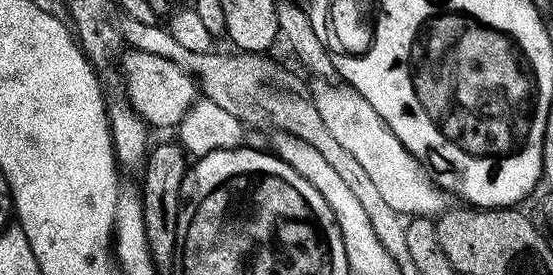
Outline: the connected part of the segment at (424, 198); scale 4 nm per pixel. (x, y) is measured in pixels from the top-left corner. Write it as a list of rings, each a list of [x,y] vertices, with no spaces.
[[[317,81],[313,84],[311,100],[323,117],[328,132],[359,161],[360,168],[371,177],[372,184],[379,189],[380,196],[391,205],[391,209],[402,217],[436,217],[446,210],[446,192],[430,178],[423,164],[401,144],[395,133],[391,133],[387,121],[371,109],[358,91],[348,85],[337,87],[332,82]]]

